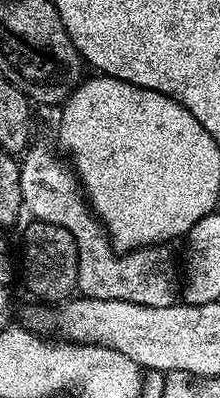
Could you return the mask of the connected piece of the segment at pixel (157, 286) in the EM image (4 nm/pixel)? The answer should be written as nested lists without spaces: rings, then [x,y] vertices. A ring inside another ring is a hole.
[[[31,145],[20,158],[20,192],[25,213],[30,213],[31,219],[60,224],[60,228],[72,232],[78,253],[77,293],[84,298],[120,300],[148,308],[175,305],[180,294],[180,262],[174,259],[171,247],[159,244],[125,252],[115,250],[100,229],[98,217],[86,201],[71,167],[63,159],[62,162],[48,147]]]

